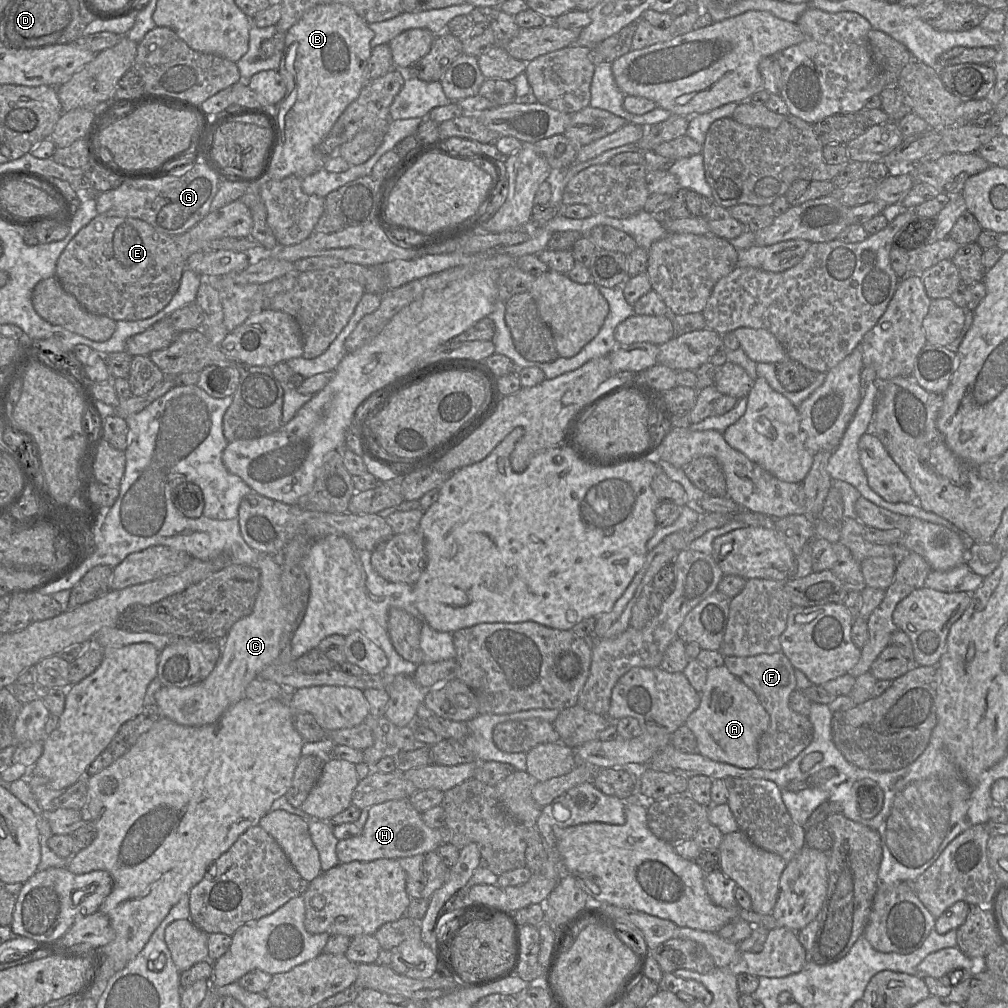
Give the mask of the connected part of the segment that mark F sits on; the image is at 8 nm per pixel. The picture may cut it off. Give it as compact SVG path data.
M780 651L774 654L759 654L750 657L727 656L725 666L729 671L745 683L758 697L770 716L770 724L758 742L758 767L766 770L777 770L798 756L813 740L814 728L809 716L795 712L789 705L790 695L797 688L795 668L785 654Z

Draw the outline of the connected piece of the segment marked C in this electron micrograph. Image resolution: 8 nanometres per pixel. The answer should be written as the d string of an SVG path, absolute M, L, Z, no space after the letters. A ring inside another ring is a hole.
M259 554L260 588L254 609L233 624L222 640L220 658L206 679L183 688L163 686L155 693L155 703L162 717L184 726L213 724L234 704L246 698L246 688L261 670L278 659L280 640L286 620L282 593L282 566L273 554Z

